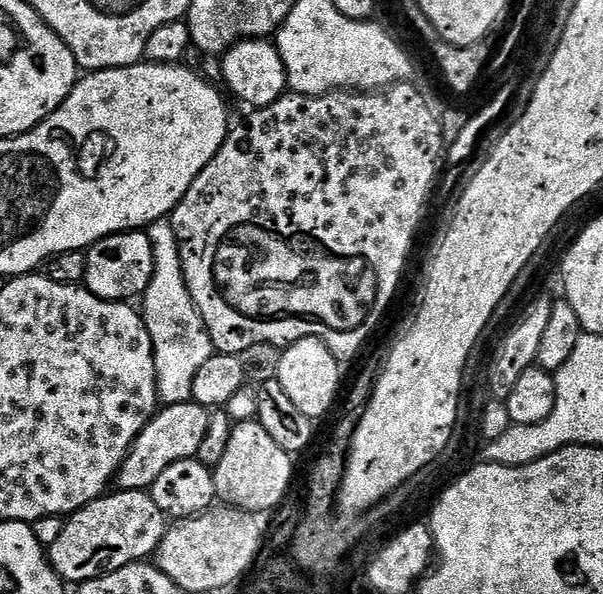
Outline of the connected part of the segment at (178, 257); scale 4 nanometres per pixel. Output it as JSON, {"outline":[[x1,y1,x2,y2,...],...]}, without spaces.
{"outline":[[169,220,152,223,145,232,152,243,154,274,140,298,140,316,152,339,161,404,179,405,191,400,192,379,196,379,196,371,200,371,200,367,204,367,204,363,215,356,216,350,206,333,202,316,190,298,182,270,182,252,178,250,176,235]]}

